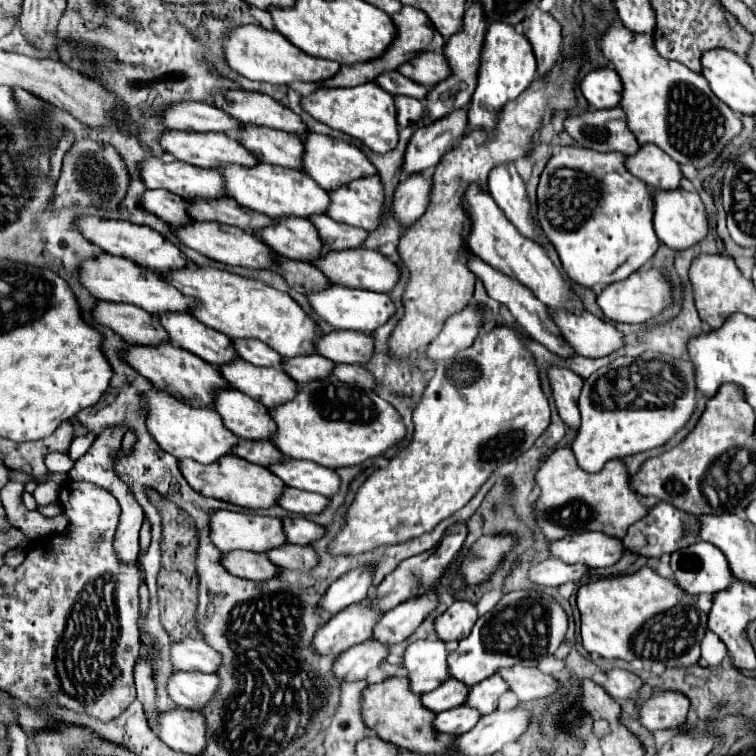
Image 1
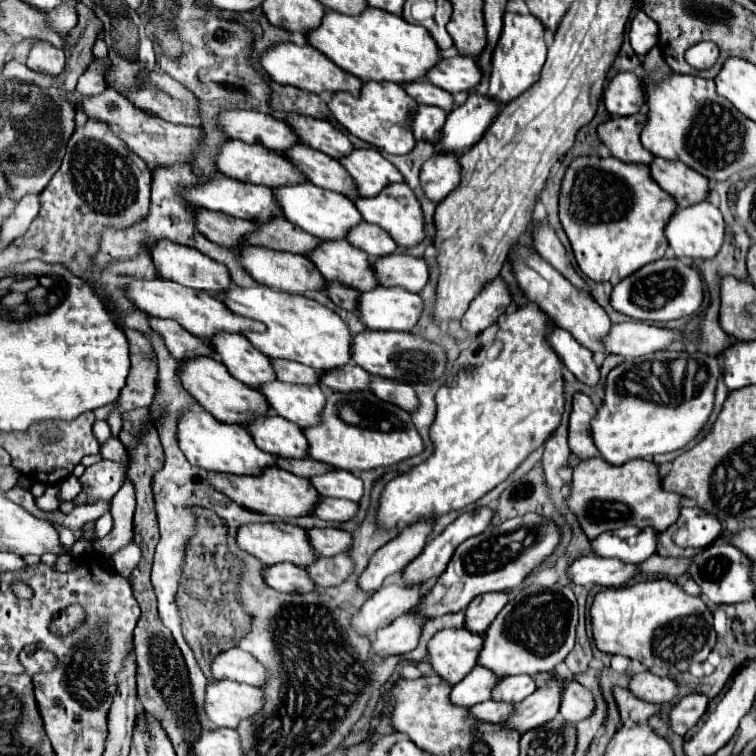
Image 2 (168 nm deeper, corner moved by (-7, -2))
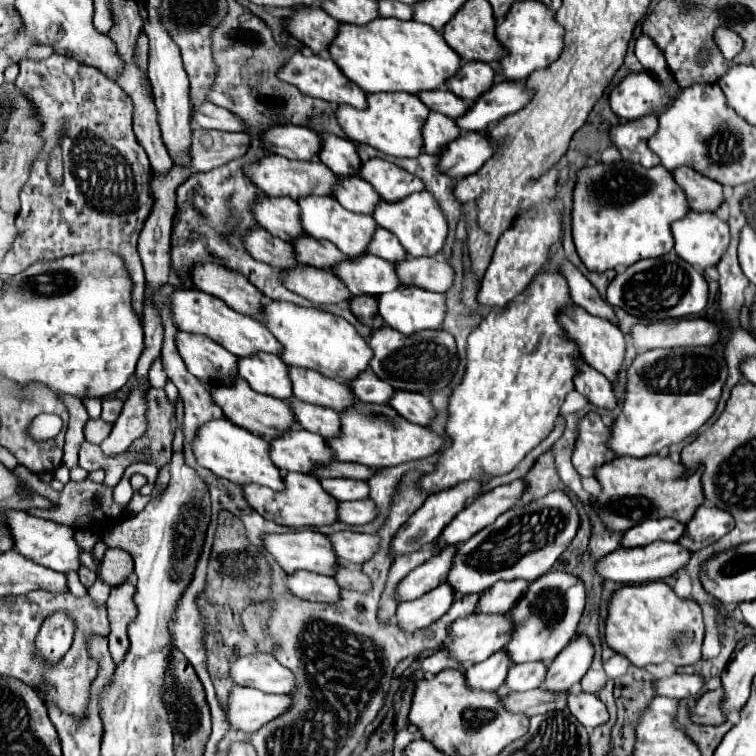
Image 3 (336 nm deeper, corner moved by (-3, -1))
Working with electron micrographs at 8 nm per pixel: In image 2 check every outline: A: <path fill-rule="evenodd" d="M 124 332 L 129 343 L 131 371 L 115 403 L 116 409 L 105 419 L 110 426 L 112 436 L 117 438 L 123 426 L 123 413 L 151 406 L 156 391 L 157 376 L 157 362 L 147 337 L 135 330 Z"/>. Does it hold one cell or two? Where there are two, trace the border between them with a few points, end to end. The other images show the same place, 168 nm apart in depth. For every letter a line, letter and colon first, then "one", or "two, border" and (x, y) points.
A: one

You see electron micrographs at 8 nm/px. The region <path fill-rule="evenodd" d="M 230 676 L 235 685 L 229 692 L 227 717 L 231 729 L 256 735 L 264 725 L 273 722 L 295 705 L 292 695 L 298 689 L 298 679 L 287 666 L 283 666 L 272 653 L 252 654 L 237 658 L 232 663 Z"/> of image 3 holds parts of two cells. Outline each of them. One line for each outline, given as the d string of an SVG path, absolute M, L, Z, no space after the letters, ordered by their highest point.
M272 653L252 654L232 663L230 676L235 685L256 688L270 694L292 695L298 689L298 679Z
M234 685L229 692L226 711L231 729L256 735L264 725L287 713L292 705L295 702L289 695Z

